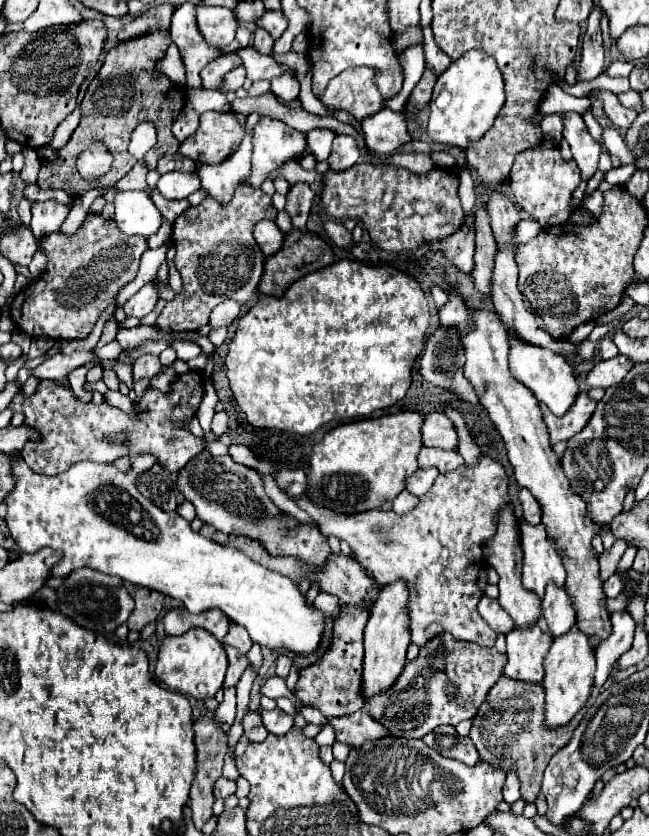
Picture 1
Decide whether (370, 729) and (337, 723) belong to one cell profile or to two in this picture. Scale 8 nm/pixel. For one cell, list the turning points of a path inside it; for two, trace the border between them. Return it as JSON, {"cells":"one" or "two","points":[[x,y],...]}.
{"cells":"one","points":[[353,728]]}

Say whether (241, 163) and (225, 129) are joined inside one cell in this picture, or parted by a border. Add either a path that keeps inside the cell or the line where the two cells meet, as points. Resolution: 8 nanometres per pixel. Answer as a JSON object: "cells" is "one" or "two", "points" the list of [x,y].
{"cells":"two","points":[[199,165],[218,165],[220,162],[225,162],[245,138],[244,125]]}

